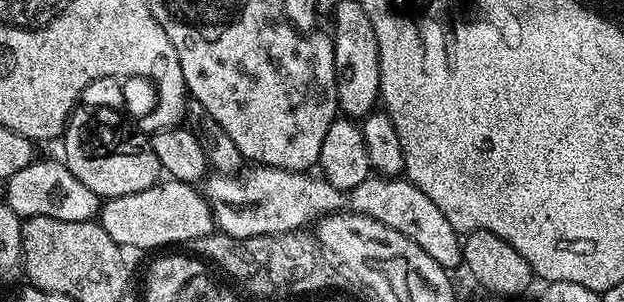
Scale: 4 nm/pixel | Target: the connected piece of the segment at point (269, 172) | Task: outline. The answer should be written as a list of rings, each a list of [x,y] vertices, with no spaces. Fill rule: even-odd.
[[[261,166],[251,169],[251,172],[246,170],[232,176],[210,174],[201,185],[200,191],[210,203],[217,231],[225,232],[227,236],[252,238],[296,232],[313,225],[323,216],[349,209],[356,215],[366,215],[404,234],[444,269],[454,270],[454,267],[462,264],[462,245],[456,239],[452,222],[444,218],[440,206],[436,206],[436,202],[432,202],[424,190],[405,178],[374,174],[350,192],[341,192],[318,174]]]

